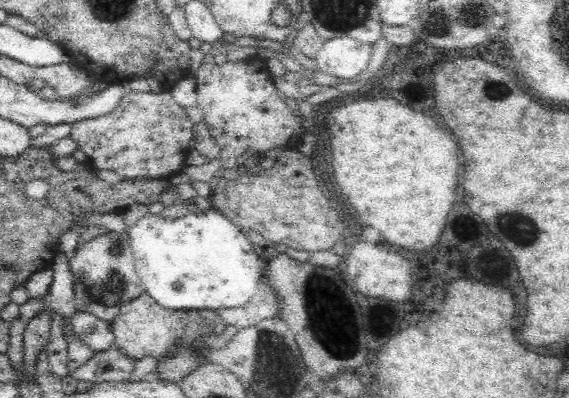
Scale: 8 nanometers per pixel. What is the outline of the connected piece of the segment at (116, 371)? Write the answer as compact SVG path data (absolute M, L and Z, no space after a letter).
M113 346L107 350L96 352L94 357L85 364L70 372L71 377L83 382L128 382L135 368L135 360L123 354Z

